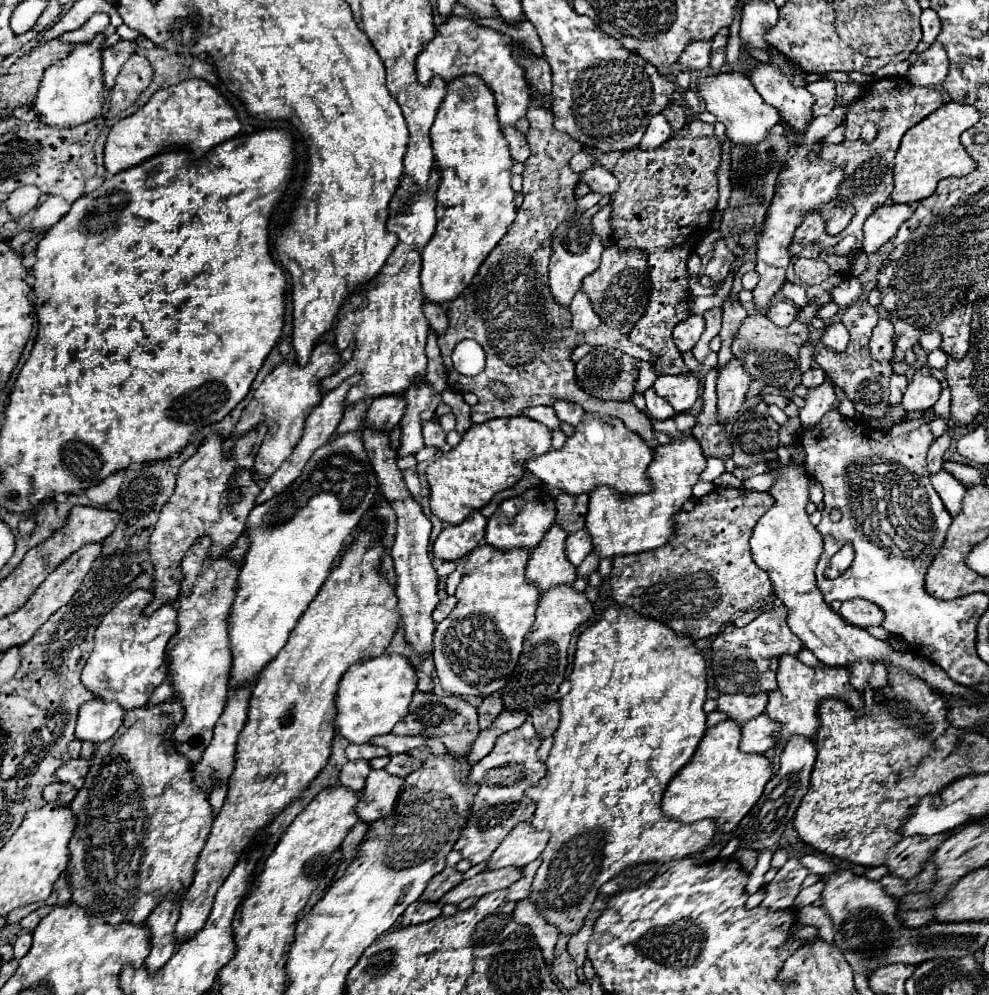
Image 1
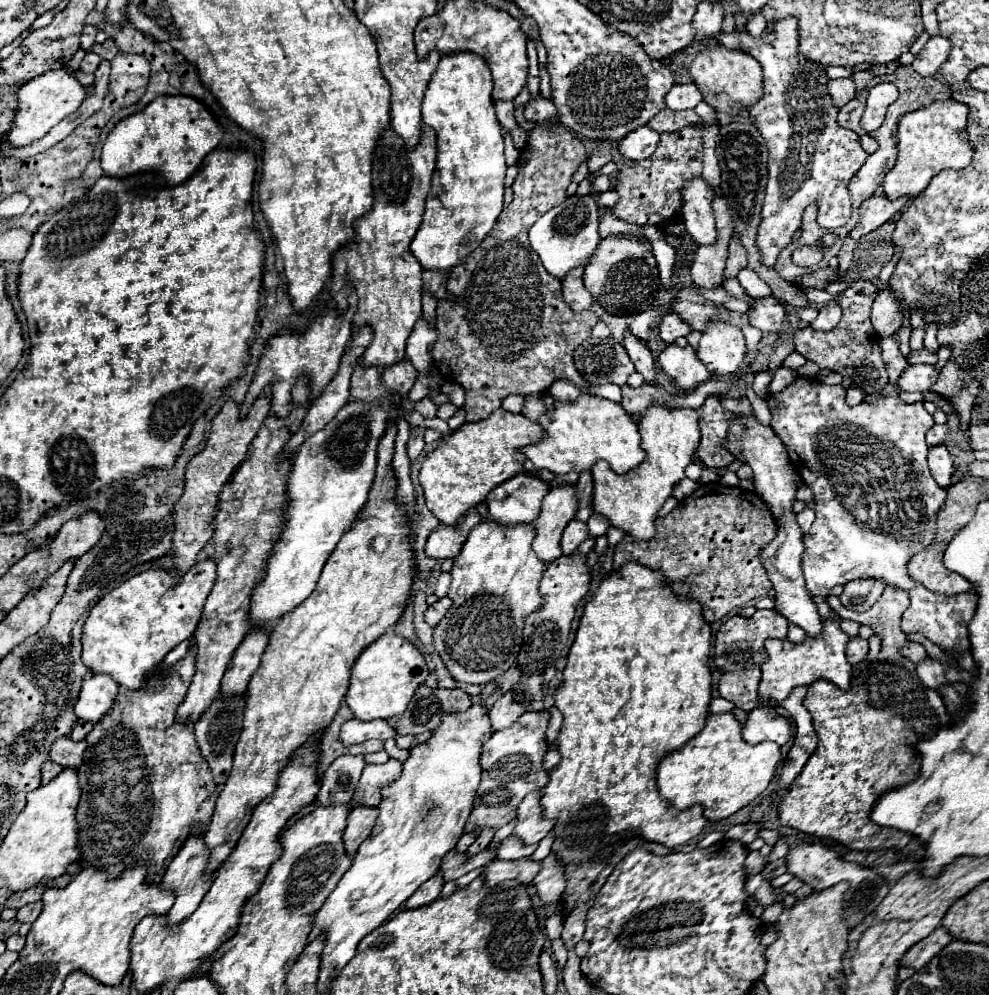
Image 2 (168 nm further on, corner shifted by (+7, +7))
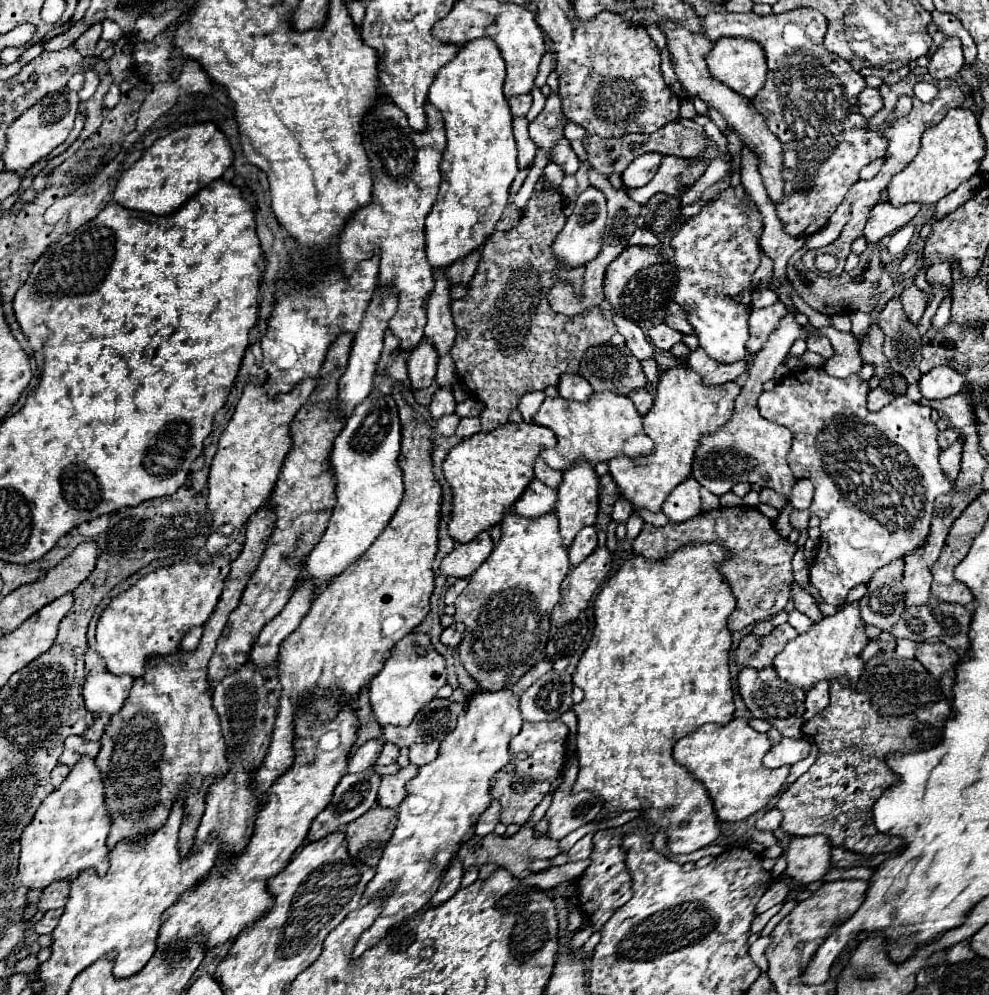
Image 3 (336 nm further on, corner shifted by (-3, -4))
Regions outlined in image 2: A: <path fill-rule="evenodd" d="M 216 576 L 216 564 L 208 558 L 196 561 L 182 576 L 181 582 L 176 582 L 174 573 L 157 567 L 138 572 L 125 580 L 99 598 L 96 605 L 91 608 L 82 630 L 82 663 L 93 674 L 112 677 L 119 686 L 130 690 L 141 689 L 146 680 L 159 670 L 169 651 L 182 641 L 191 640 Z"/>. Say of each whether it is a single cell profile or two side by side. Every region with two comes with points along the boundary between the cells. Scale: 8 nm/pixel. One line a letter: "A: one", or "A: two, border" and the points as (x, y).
A: one

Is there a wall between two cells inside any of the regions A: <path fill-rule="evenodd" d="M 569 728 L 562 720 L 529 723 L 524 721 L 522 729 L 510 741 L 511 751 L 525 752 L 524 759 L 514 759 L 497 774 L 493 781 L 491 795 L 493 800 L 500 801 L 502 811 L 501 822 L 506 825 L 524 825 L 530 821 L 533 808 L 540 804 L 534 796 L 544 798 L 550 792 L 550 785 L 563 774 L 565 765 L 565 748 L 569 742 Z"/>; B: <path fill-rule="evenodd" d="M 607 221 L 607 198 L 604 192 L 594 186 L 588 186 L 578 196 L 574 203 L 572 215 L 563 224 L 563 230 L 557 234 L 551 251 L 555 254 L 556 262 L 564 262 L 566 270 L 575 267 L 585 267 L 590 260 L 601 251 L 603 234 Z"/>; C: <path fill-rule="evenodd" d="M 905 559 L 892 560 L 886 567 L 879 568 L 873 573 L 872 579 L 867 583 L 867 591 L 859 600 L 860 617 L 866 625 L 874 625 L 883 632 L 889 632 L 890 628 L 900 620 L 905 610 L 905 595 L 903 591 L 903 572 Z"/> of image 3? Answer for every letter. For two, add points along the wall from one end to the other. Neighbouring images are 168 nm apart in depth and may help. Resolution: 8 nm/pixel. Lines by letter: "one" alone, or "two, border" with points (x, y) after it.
A: one
B: one
C: one

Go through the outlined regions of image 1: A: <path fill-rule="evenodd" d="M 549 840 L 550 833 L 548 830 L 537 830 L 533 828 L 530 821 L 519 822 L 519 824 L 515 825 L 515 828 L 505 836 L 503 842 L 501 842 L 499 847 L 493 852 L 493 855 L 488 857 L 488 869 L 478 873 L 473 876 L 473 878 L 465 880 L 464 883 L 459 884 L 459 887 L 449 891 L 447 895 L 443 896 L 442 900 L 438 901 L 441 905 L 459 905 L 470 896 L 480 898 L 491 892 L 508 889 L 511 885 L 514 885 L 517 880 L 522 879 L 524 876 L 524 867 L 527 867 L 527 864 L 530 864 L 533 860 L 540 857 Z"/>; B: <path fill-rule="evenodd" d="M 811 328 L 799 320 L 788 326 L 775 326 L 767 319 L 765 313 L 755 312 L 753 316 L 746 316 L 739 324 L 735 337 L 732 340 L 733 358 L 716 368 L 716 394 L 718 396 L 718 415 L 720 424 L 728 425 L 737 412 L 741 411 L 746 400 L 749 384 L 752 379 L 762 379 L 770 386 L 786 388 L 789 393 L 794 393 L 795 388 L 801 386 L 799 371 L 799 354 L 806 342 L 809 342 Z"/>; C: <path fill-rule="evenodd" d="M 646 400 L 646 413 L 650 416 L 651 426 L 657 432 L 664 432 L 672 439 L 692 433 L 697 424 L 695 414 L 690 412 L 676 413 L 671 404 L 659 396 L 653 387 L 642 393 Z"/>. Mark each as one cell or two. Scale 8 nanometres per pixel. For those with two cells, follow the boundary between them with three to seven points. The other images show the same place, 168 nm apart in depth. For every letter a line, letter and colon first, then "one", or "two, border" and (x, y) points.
A: two, border (488, 869), (508, 865), (514, 865), (523, 869)
B: two, border (733, 356), (738, 357), (742, 361), (743, 366), (752, 378)
C: two, border (675, 412), (664, 419), (650, 418)

